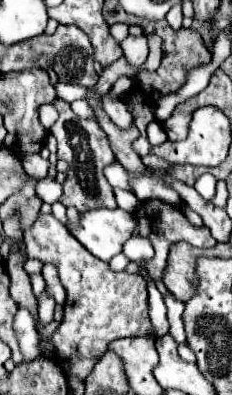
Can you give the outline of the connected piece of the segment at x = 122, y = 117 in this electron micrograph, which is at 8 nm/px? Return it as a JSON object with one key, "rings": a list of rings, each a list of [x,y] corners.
{"rings":[[[105,94],[105,96],[101,98],[101,108],[103,108],[103,112],[111,118],[111,122],[113,122],[117,128],[121,128],[121,130],[131,128],[133,116],[131,116],[131,112],[127,110],[127,106],[125,106],[123,100]]]}

